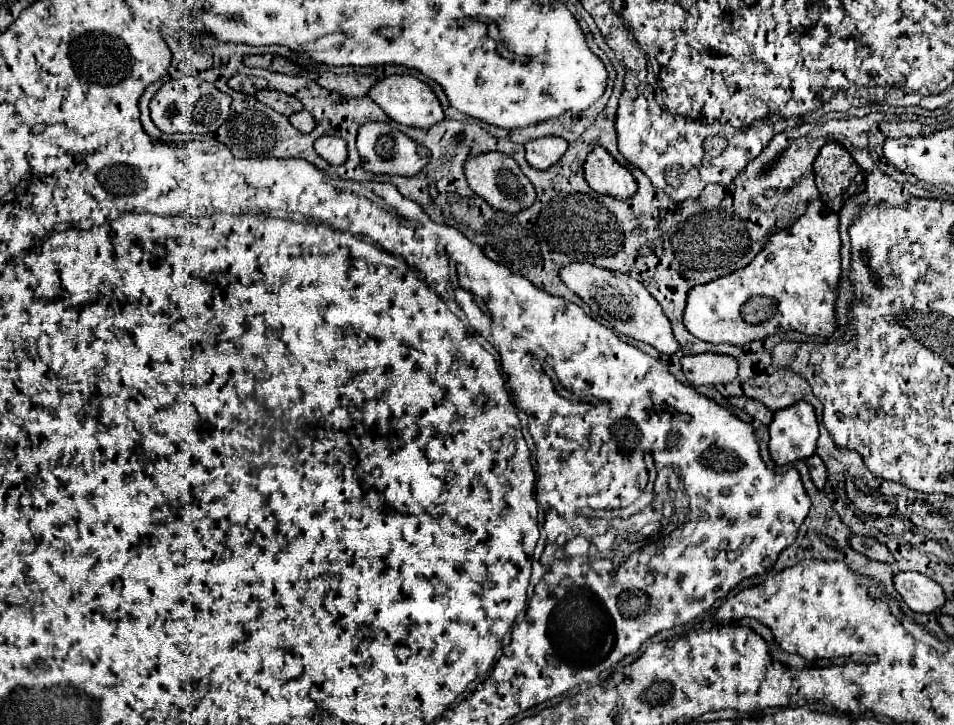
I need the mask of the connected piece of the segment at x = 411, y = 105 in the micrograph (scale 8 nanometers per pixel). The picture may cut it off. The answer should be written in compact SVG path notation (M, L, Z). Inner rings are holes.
M403 74L403 76L387 76L387 78L379 80L369 90L369 98L373 102L377 102L385 110L385 114L389 118L393 118L395 122L405 124L405 126L429 128L429 126L433 126L433 124L437 124L437 122L441 122L445 118L443 108L441 108L437 96L433 94L433 90L415 76L407 76L407 74Z

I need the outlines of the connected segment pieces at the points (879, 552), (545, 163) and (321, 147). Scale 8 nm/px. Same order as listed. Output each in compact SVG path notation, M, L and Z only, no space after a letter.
M853 534L853 536L851 536L851 540L849 540L849 546L851 546L855 552L865 554L865 556L867 556L867 558L871 558L871 560L889 562L889 564L893 562L893 556L891 556L891 552L887 550L887 546L885 546L885 544L881 544L881 542L877 542L877 540L873 540L873 538Z
M555 136L529 140L529 144L525 144L527 162L537 170L547 170L565 154L567 146L569 146L567 140Z
M321 136L315 140L315 152L329 164L343 164L347 160L347 144L339 136Z

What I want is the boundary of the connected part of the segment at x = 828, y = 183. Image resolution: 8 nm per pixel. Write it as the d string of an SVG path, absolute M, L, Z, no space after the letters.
M825 144L815 158L813 170L820 199L824 201L827 210L832 211L831 203L841 203L846 197L860 194L849 190L857 187L855 176L861 172L861 168L841 144Z

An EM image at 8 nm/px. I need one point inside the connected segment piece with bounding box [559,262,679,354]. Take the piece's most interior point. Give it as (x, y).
(624, 303)

